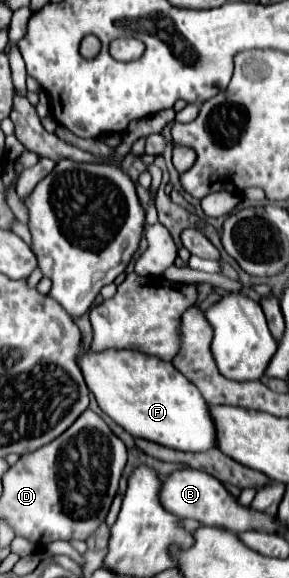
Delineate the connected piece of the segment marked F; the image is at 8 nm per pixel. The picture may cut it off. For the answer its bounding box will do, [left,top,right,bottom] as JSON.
[77,349,217,453]

